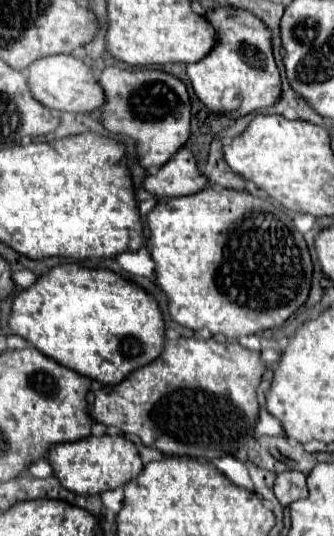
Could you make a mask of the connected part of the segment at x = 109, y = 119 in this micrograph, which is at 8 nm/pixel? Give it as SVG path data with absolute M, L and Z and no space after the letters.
M109 66L101 72L99 82L105 90L107 102L103 104L103 126L115 134L125 134L131 136L139 142L139 160L143 168L159 168L163 166L183 144L187 142L191 134L191 102L185 84L163 70L153 70L153 68L143 68L143 70L123 70L117 66Z

